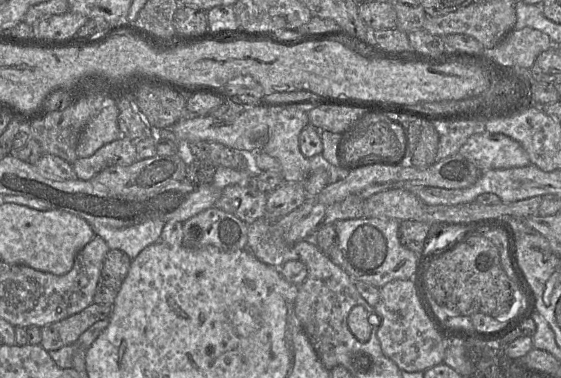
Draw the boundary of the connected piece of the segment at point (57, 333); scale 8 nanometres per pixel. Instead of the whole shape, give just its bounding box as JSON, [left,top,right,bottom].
[40,303,112,351]

